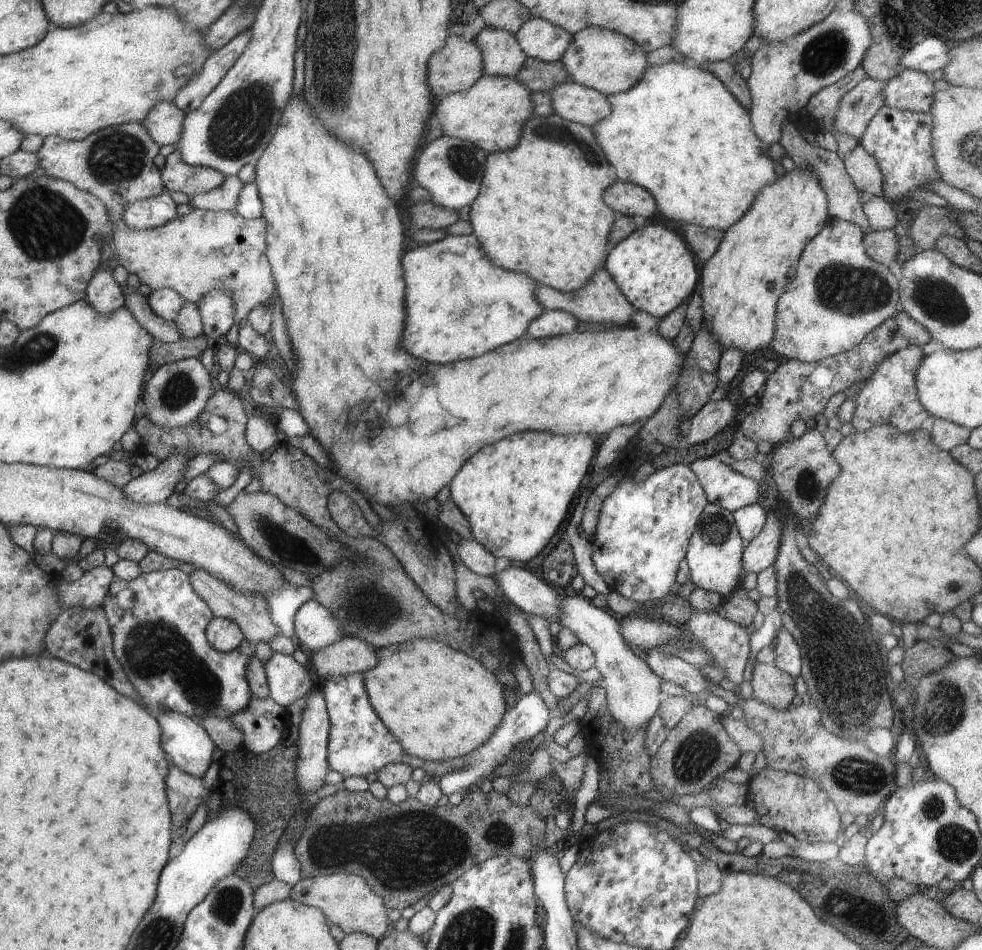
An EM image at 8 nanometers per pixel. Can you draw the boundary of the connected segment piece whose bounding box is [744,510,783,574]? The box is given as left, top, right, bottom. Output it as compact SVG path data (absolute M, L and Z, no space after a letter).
M774 513L767 515L762 532L749 541L747 550L744 551L744 572L759 573L761 570L773 566L776 562L781 536L783 533L782 519Z

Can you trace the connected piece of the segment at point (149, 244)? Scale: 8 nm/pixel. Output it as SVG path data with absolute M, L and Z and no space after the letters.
M234 208L229 211L209 211L204 209L192 209L192 212L185 214L184 216L176 215L174 219L169 220L166 224L151 229L133 229L125 220L123 220L117 226L117 230L114 231L112 238L114 244L112 245L114 250L114 257L118 257L121 260L121 264L131 273L137 274L140 280L146 286L149 286L151 290L161 289L164 287L176 289L176 292L180 293L187 301L191 303L197 303L208 291L213 289L220 289L225 293L228 293L235 303L235 320L241 321L243 318L247 318L248 314L258 306L259 304L266 305L266 302L272 298L272 292L276 290L272 276L270 276L270 260L266 254L267 250L267 220L264 217L257 219L247 219L241 216L241 214Z

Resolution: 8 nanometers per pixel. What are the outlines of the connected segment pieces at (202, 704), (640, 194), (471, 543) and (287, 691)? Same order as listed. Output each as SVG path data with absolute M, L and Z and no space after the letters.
M160 569L142 573L132 582L117 576L104 608L115 634L118 658L121 658L139 693L140 703L153 716L158 718L162 712L174 711L202 722L209 717L228 719L249 706L253 694L247 675L249 663L255 654L254 644L244 639L235 649L224 653L204 638L204 630L212 620L212 612L204 598L195 591L189 574L179 569Z
M616 180L605 192L605 203L616 215L644 216L648 219L656 212L656 202L648 189L637 184Z
M462 539L457 545L462 564L472 572L483 577L492 577L496 573L495 556L490 554L478 541L474 539Z
M274 652L263 664L269 684L270 697L280 706L288 708L312 688L312 676L292 655Z

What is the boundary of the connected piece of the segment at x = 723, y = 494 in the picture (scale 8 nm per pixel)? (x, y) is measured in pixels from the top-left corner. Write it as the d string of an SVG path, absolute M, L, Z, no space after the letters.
M704 457L690 466L699 477L707 495L707 501L730 512L738 511L752 502L758 502L760 486L752 478L746 478L718 457Z

